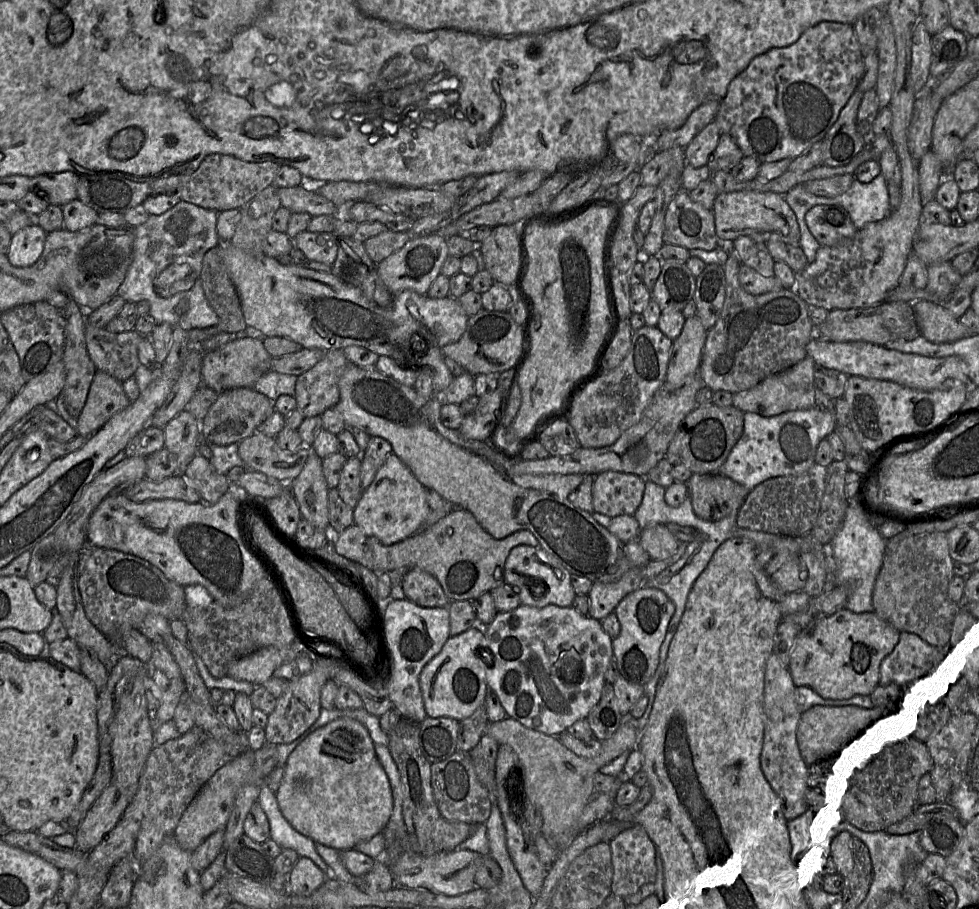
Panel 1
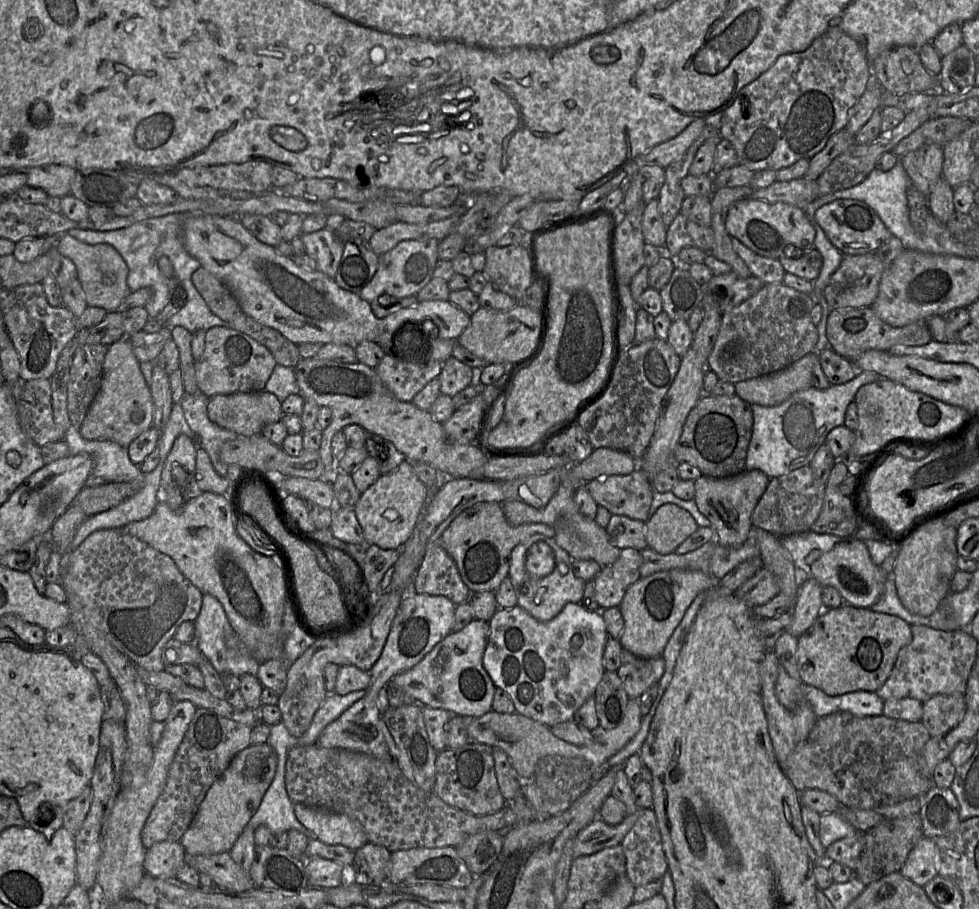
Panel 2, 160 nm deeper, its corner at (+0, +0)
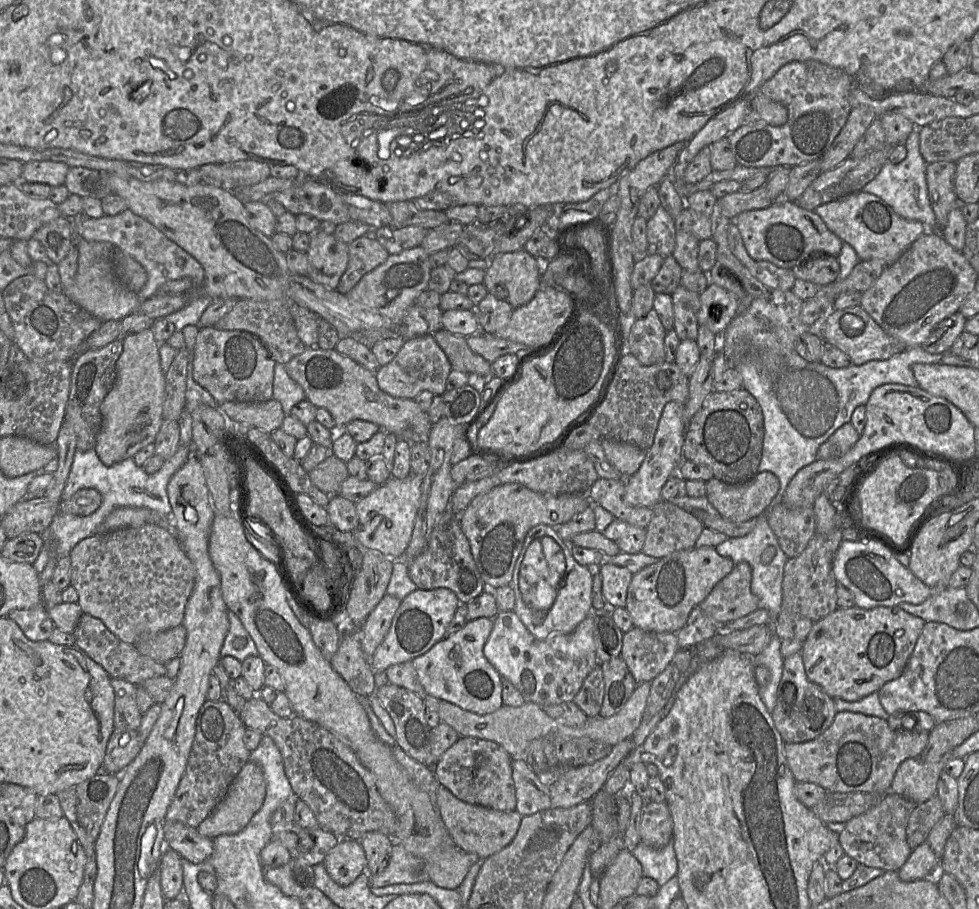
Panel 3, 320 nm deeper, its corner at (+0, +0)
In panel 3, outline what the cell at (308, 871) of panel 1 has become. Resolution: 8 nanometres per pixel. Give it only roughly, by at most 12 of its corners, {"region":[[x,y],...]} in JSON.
{"region":[[340,839],[322,864],[341,886],[367,869],[360,841]]}

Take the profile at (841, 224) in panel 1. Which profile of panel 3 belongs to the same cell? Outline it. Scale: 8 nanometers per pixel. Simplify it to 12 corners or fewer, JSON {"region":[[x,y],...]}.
{"region":[[862,191],[814,213],[860,260],[894,263],[921,222]]}

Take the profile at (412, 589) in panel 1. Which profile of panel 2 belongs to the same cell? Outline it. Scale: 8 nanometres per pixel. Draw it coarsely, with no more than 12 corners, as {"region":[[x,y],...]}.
{"region":[[440,539],[413,577],[418,594],[456,605],[472,595]]}

